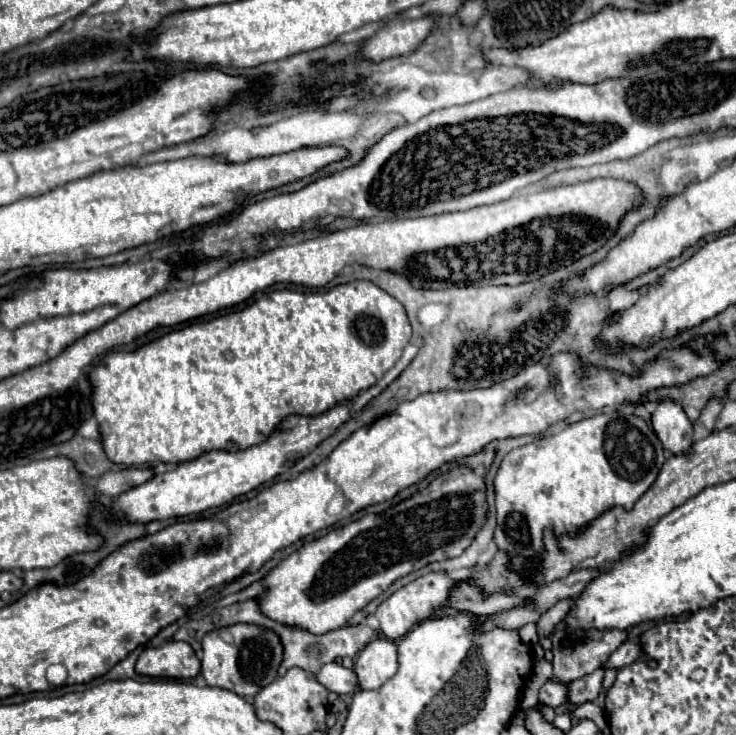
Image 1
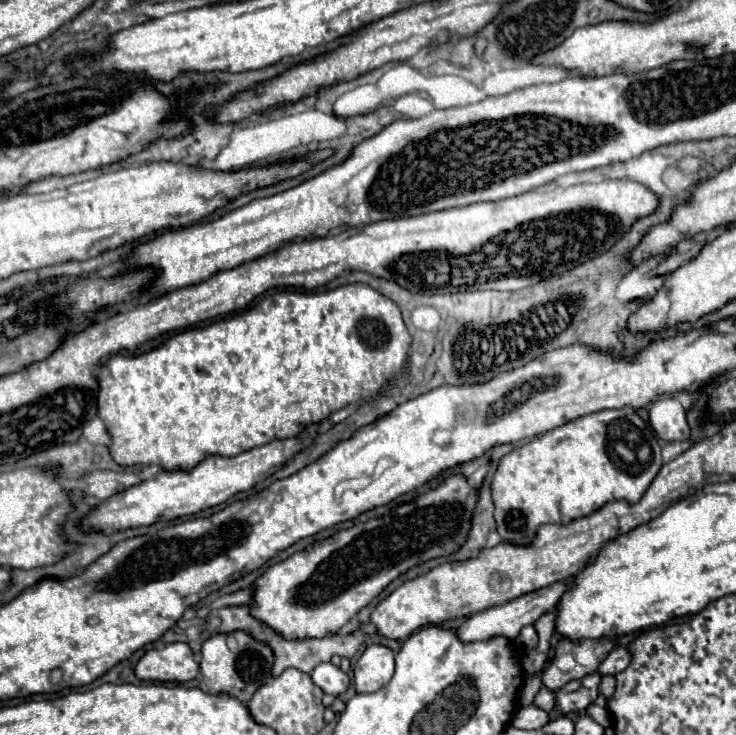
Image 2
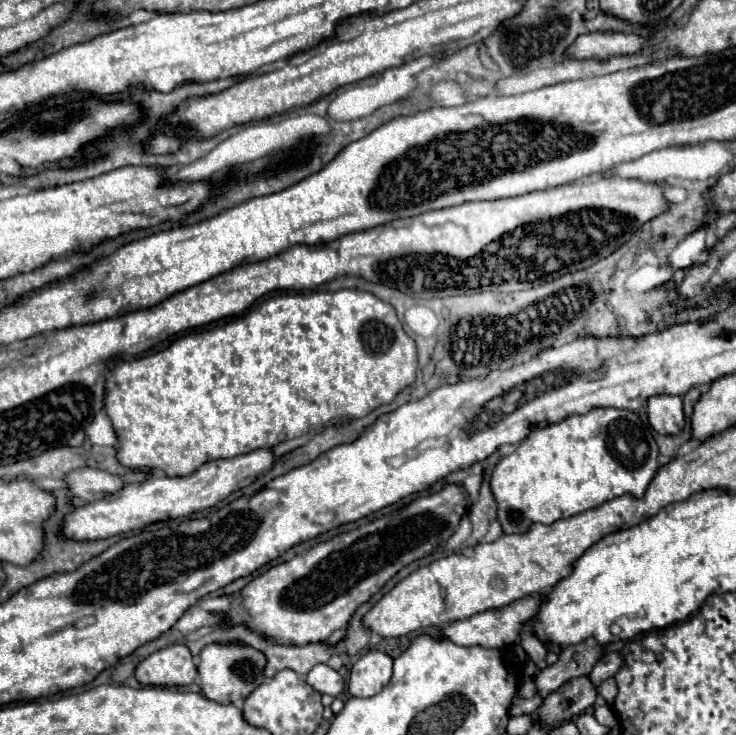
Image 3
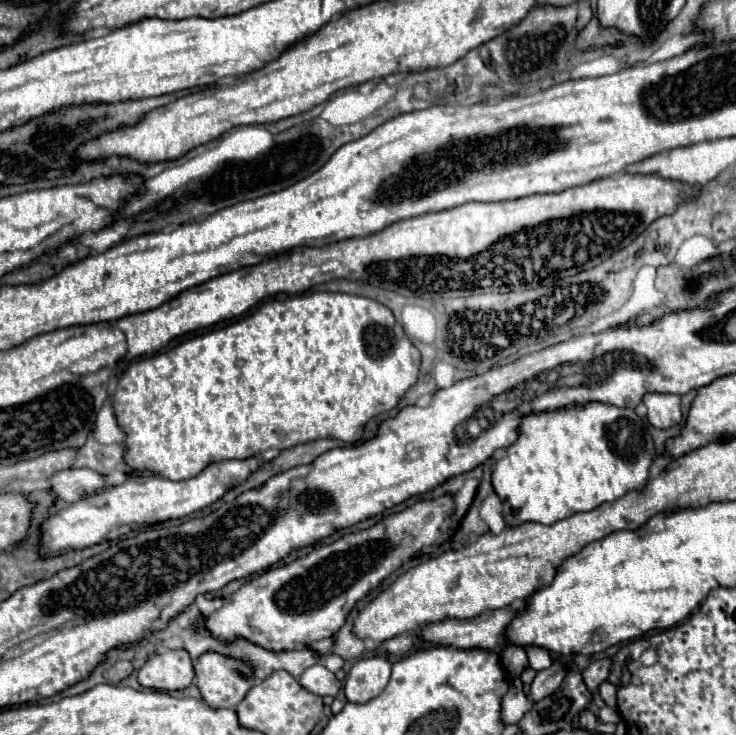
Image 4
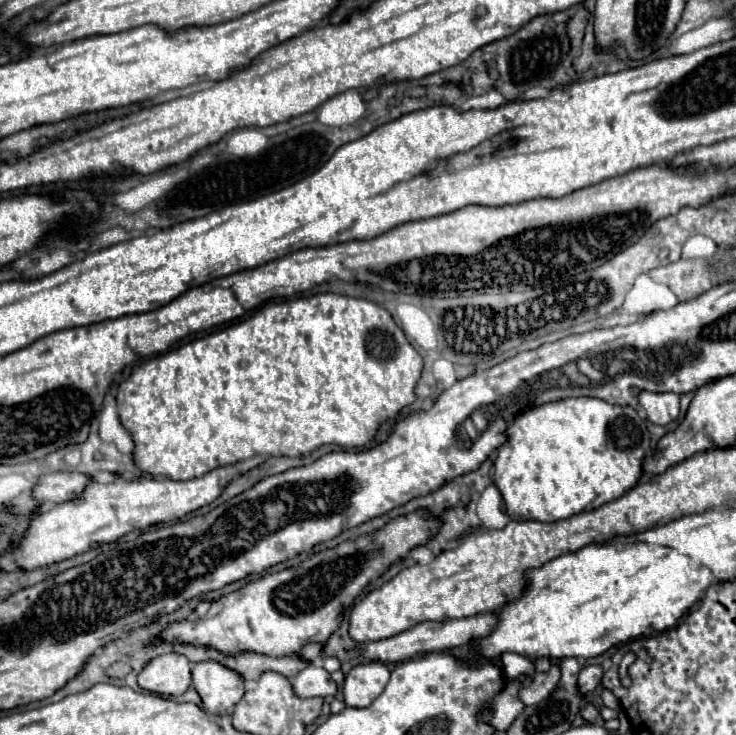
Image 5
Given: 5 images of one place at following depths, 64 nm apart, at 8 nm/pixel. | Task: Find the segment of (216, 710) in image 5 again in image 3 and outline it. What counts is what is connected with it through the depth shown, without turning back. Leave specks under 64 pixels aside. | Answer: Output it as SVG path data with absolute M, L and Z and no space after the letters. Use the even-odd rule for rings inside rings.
M230 642L230 644L208 644L202 648L200 654L200 664L198 664L198 674L200 674L200 686L204 690L204 696L210 700L216 700L220 704L236 704L242 706L246 696L258 684L262 684L264 678L264 668L266 668L266 656L264 652L244 644L244 642Z

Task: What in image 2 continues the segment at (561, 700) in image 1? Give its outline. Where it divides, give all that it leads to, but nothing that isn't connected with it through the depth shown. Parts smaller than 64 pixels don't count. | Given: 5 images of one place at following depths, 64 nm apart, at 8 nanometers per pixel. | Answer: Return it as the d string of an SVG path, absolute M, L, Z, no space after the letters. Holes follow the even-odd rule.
M542 686L542 690L540 690L540 692L536 694L536 698L534 698L534 704L550 712L550 710L556 706L556 690L550 692L550 688Z

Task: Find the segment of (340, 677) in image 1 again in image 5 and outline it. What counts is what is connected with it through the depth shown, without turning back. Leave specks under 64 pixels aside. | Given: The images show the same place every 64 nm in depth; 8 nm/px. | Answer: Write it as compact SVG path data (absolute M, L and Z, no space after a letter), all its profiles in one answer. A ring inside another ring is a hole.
M306 666L296 678L292 678L292 688L298 696L310 698L310 696L334 696L336 694L336 682L322 666Z

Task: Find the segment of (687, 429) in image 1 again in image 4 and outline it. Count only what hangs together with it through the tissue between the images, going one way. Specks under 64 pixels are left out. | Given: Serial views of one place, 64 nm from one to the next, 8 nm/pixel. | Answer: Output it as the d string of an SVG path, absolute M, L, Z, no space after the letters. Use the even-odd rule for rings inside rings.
M646 394L644 404L648 408L648 422L654 428L668 430L682 422L680 396L674 394Z

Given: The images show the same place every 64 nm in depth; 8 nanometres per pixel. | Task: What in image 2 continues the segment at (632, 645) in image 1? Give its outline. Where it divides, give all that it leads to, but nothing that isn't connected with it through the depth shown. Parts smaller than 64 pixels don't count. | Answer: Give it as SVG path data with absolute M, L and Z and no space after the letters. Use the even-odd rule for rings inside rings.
M618 646L618 648L614 648L614 650L606 656L606 660L600 664L598 672L600 672L602 676L606 676L606 674L618 674L618 672L622 672L622 670L630 664L630 660L632 660L630 650L624 648L624 646Z

